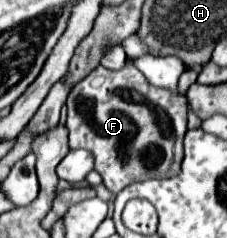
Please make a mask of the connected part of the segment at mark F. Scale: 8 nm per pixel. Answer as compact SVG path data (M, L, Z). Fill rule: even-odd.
M126 64L122 70L108 70L104 66L96 66L84 80L80 80L72 88L66 106L68 106L66 126L70 130L70 148L72 150L84 148L94 154L94 170L102 176L104 186L112 194L118 194L122 188L126 188L132 182L170 174L174 154L180 154L180 144L186 134L186 122L188 122L186 96L176 98L174 92L152 86L144 78L144 74L132 64Z

